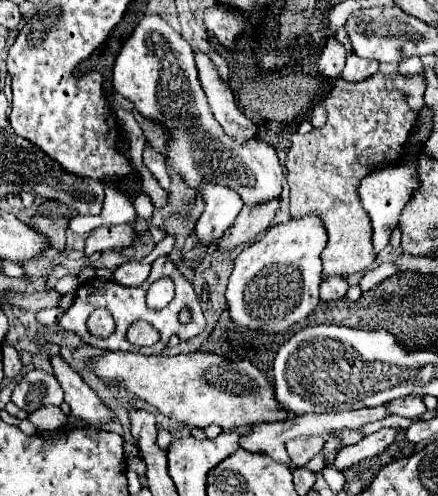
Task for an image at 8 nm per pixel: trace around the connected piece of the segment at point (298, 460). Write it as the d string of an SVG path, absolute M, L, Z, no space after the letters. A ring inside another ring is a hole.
M330 433L316 435L316 437L312 437L312 441L310 439L294 439L294 441L288 441L284 447L286 447L292 463L296 467L302 467L324 449L324 443L328 441L328 437L330 437Z

